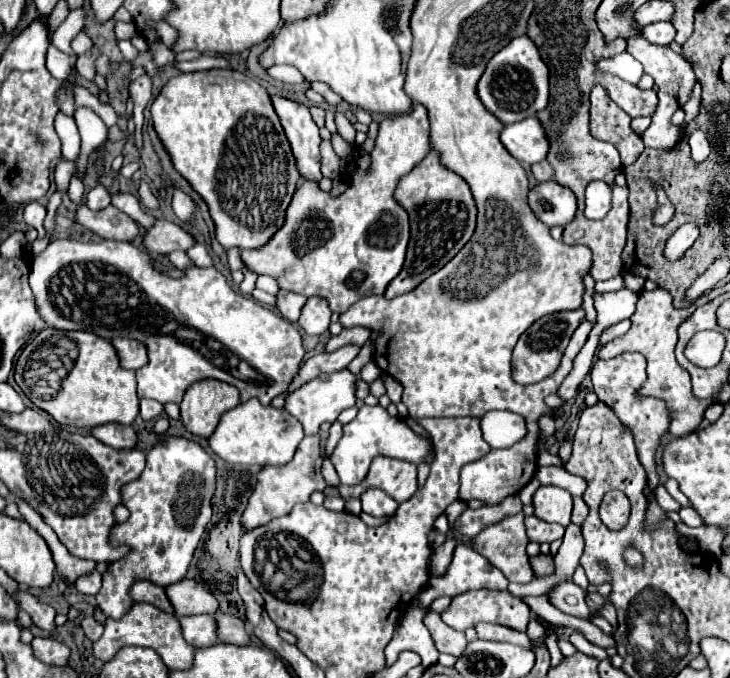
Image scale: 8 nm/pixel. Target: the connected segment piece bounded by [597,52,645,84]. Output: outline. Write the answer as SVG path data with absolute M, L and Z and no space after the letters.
M629 52L617 54L617 58L613 56L609 60L601 60L597 64L597 68L599 68L599 72L611 72L611 74L623 78L629 84L639 84L641 76L645 74L643 68L641 68L641 64Z

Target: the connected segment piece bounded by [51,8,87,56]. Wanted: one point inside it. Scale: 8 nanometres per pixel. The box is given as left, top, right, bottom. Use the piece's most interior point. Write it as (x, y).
(75, 21)

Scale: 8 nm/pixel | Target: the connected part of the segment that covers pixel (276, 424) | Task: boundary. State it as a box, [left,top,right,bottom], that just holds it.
[209,400,303,466]

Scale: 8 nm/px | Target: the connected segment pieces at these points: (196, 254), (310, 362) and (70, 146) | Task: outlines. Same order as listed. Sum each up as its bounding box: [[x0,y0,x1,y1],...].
[[187,244,213,266],[288,346,359,393],[55,114,79,160]]

